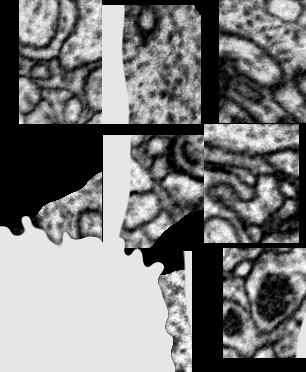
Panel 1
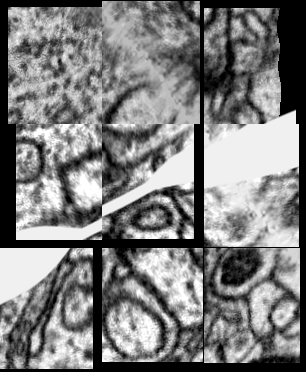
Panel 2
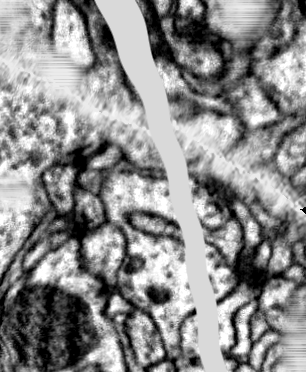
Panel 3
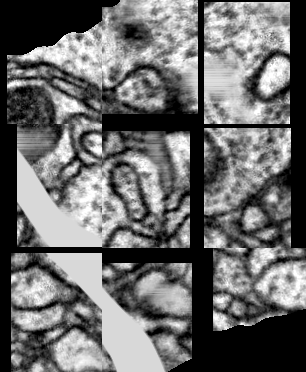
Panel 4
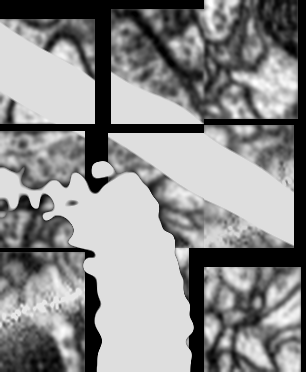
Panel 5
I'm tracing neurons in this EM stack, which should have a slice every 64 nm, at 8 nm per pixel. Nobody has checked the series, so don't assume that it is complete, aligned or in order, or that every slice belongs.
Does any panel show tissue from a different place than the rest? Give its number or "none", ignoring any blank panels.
none

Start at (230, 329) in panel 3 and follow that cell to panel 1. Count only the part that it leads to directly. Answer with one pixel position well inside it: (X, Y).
(23, 94)

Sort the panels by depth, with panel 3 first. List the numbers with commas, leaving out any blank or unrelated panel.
3, 5, 4, 2, 1

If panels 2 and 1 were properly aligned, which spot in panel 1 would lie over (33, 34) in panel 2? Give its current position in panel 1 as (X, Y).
(155, 62)

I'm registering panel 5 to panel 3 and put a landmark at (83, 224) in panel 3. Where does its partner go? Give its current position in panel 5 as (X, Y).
(31, 263)

